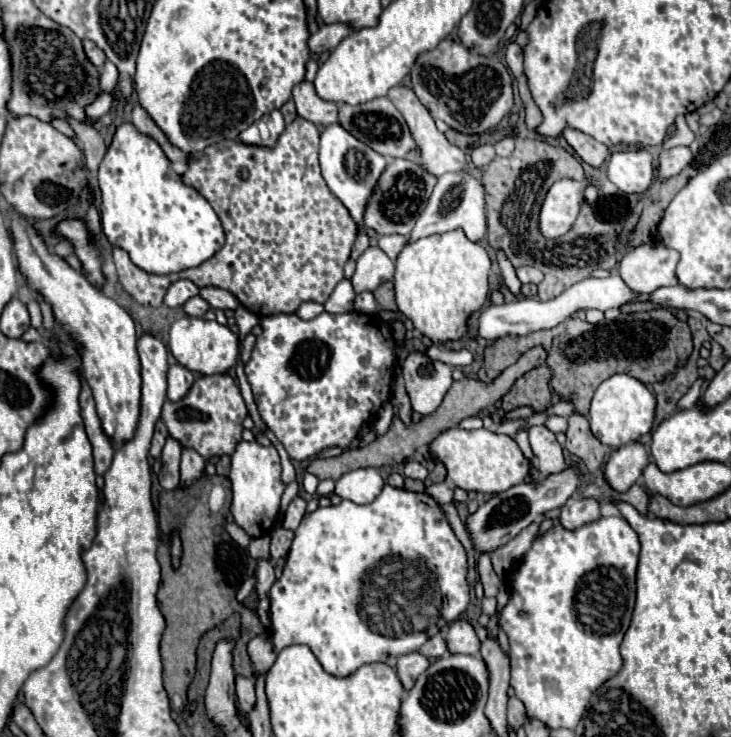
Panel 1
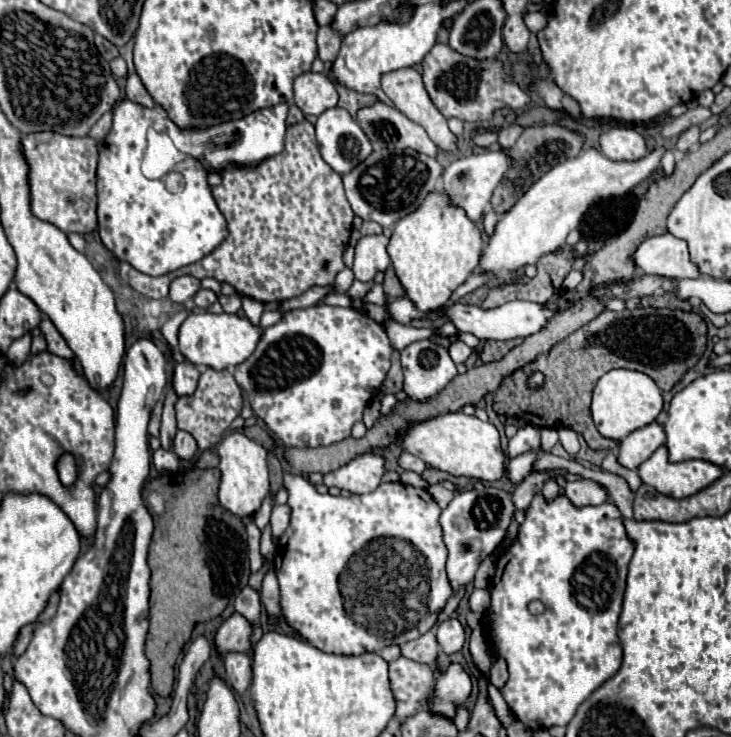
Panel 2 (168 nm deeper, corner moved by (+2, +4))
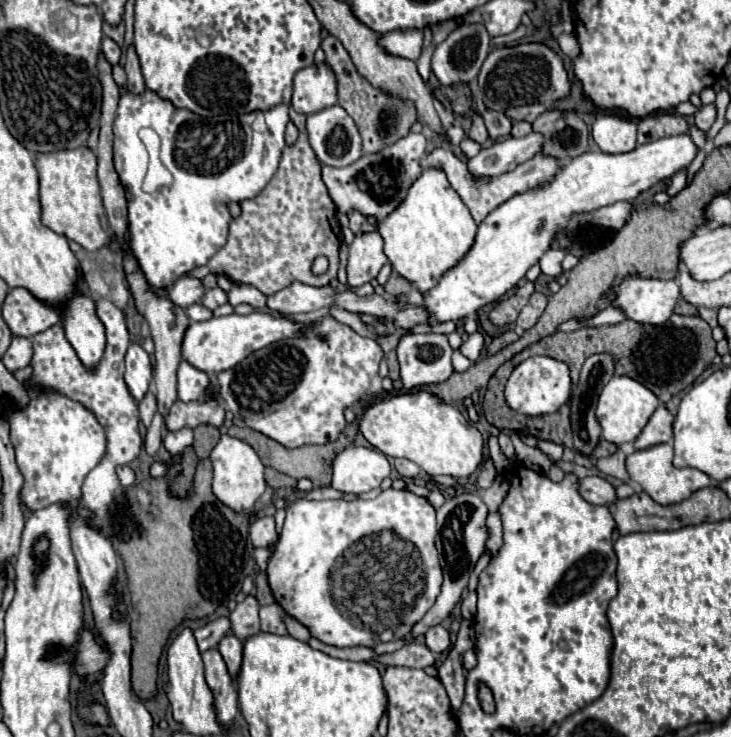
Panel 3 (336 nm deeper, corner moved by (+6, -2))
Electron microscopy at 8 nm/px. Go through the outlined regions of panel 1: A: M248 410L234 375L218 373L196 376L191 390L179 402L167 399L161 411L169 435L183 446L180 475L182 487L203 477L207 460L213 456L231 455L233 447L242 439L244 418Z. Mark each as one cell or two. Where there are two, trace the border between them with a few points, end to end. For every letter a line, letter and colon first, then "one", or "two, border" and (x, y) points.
A: two, border (183, 448), (193, 447), (206, 460)

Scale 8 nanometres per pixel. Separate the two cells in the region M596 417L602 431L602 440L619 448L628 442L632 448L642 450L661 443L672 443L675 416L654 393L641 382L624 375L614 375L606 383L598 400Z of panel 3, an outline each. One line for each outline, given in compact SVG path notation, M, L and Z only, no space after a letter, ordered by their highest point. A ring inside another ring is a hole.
M614 375L600 393L596 410L596 417L602 431L602 440L616 444L619 448L625 446L624 442L632 445L660 403L661 400L641 382L628 376Z
M660 403L645 428L642 429L640 436L632 443L632 448L642 450L656 444L672 443L673 422L675 422L675 416L664 403Z

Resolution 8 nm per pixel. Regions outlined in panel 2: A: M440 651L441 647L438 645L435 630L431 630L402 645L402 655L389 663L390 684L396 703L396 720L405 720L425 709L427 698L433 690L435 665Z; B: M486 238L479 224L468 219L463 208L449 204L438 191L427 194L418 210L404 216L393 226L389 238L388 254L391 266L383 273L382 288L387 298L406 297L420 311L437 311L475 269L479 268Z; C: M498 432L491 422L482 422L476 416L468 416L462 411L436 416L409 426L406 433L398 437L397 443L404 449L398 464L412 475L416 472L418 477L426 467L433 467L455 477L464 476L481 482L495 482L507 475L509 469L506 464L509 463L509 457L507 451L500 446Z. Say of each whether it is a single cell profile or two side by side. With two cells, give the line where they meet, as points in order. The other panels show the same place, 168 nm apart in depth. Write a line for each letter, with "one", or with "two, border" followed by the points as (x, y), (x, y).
A: two, border (401, 656), (427, 663), (434, 668)
B: two, border (391, 265), (398, 280), (405, 294)
C: two, border (404, 451), (412, 453), (427, 466)

